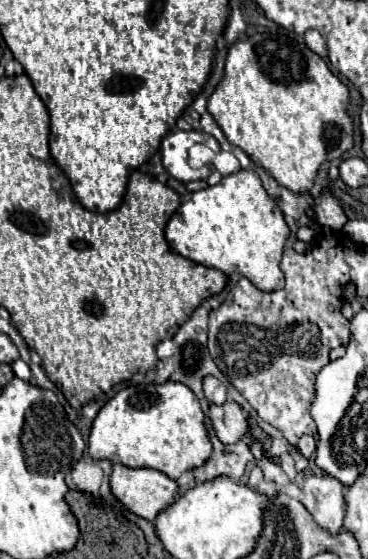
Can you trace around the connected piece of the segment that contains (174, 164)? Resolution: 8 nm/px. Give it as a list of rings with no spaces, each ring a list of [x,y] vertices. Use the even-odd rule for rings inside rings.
[[[171,130],[161,144],[161,156],[163,156],[163,166],[167,168],[167,172],[181,180],[181,182],[193,182],[193,180],[207,180],[211,174],[211,166],[203,166],[199,170],[191,168],[187,162],[187,150],[193,144],[207,144],[211,150],[219,152],[219,144],[211,134],[205,132],[197,132],[197,130]]]

